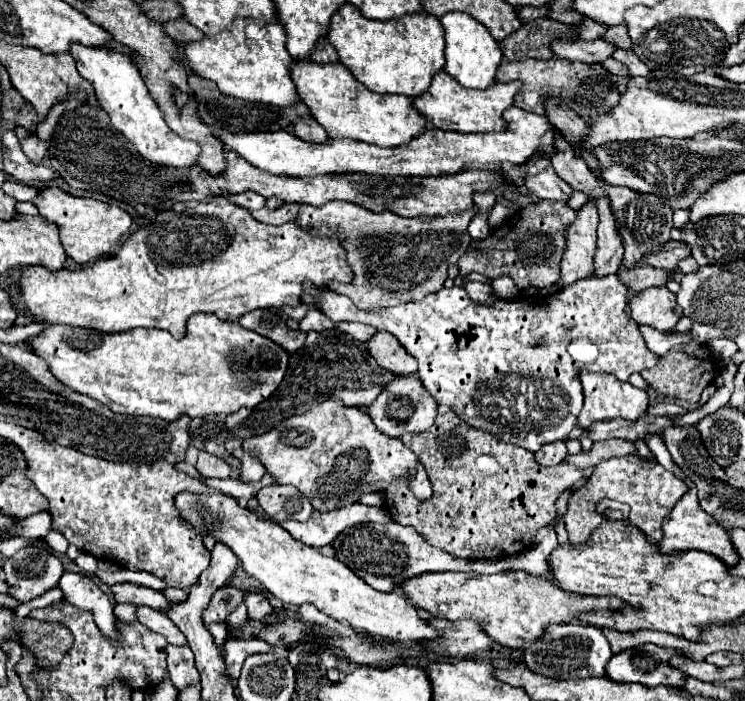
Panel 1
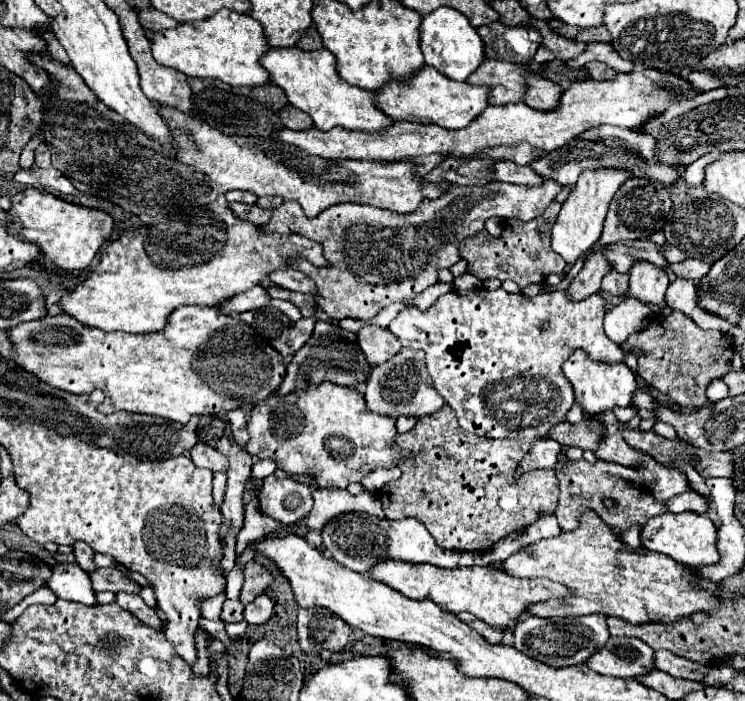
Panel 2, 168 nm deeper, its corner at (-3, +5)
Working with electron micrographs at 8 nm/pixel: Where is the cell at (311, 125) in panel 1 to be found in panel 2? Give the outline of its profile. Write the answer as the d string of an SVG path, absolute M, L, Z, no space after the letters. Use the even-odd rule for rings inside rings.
M286 105L278 115L280 115L284 127L292 129L292 131L302 131L302 129L308 129L314 125L308 115L304 115L300 109L296 109L292 105Z

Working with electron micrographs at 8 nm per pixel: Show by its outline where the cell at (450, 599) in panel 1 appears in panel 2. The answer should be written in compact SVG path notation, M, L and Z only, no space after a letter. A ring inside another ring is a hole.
M388 559L388 561L382 561L380 565L374 565L368 571L368 575L376 581L390 585L392 589L400 591L410 599L430 599L438 607L452 613L468 611L498 631L506 631L508 621L516 621L518 615L522 615L530 603L548 601L554 597L566 597L570 593L568 589L564 589L564 585L554 583L550 579L516 579L496 567L442 569L428 563L412 565L408 561Z

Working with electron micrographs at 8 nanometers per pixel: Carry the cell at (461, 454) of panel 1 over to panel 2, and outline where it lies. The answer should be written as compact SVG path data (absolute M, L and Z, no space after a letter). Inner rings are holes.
M444 405L438 413L432 417L424 417L416 423L414 429L408 433L396 435L394 443L400 449L410 451L412 459L402 459L398 463L402 475L400 478L386 483L378 491L378 499L382 501L382 509L390 520L400 520L404 517L414 517L424 523L424 527L430 531L434 541L452 551L486 551L494 543L498 543L502 537L514 533L520 527L530 525L536 521L538 511L556 511L558 503L558 479L552 469L544 471L530 471L524 473L520 479L514 479L514 471L518 467L518 461L526 455L530 449L528 441L516 441L516 439L490 439L478 437L472 433L464 433L456 421L456 413L448 405Z

